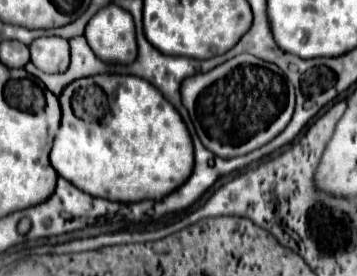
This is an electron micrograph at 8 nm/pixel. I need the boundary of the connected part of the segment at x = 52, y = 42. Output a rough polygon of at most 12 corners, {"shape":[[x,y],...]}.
{"shape":[[38,37],[30,57],[44,73],[62,73],[70,47],[62,37]]}

